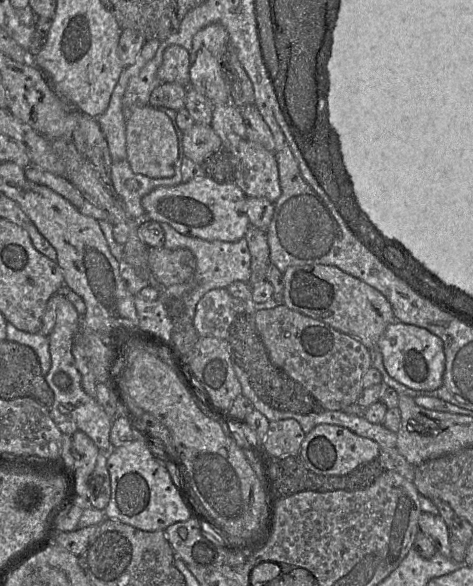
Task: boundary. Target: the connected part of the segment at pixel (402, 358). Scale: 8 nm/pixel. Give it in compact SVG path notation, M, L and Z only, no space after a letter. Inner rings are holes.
M395 321L378 341L387 373L397 382L418 391L433 391L443 382L445 353L442 340L425 328Z

